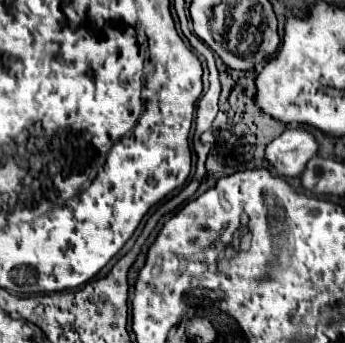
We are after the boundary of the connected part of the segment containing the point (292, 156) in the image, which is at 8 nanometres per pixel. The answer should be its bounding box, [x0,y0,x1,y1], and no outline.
[264,127,316,177]

